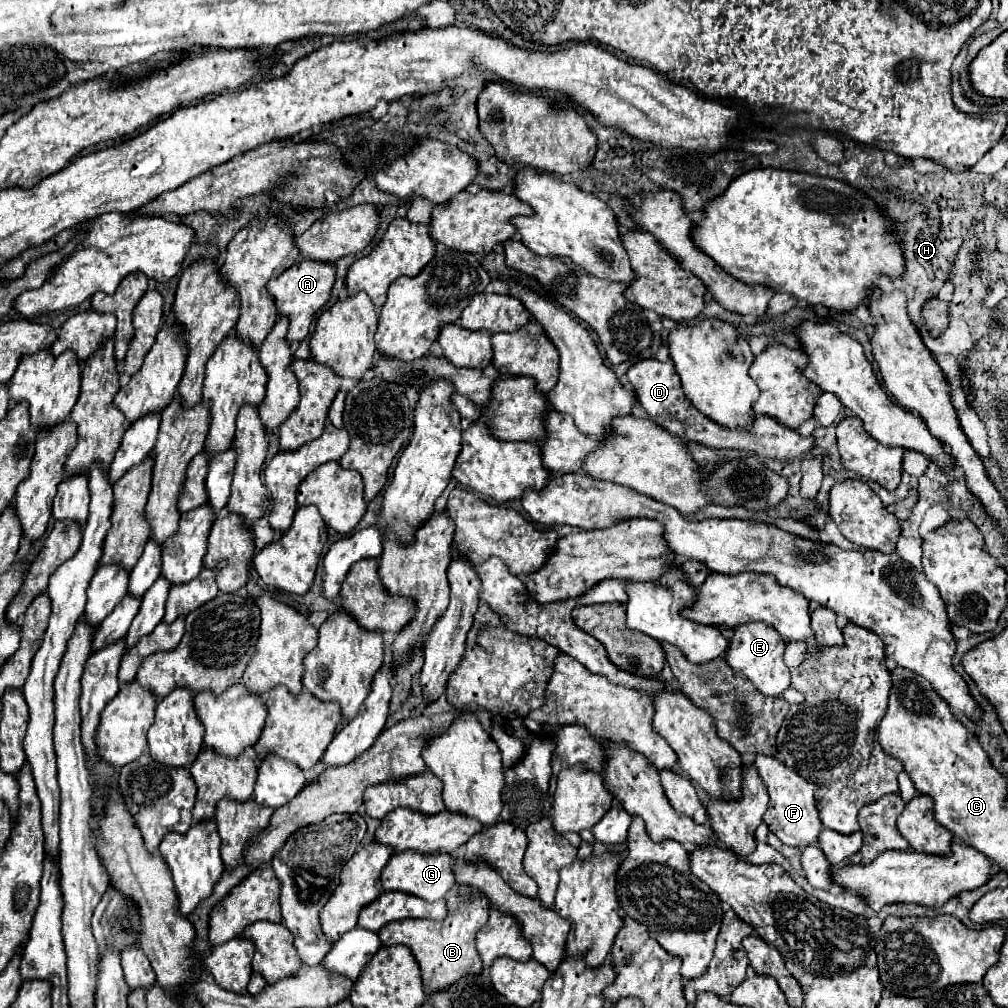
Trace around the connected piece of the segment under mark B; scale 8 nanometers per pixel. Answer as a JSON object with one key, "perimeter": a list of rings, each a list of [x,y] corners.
{"perimeter":[[[455,884],[451,892],[447,892],[447,918],[441,922],[431,920],[415,920],[407,918],[403,922],[389,922],[383,930],[379,930],[379,940],[383,946],[405,944],[415,954],[415,960],[421,968],[423,984],[427,992],[443,990],[451,986],[451,982],[459,980],[465,974],[479,974],[483,964],[475,950],[475,934],[487,922],[489,916],[489,902],[479,894],[479,890],[471,886]]]}

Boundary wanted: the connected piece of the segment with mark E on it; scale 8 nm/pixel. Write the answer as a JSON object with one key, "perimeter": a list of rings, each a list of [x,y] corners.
{"perimeter":[[[751,622],[733,630],[731,644],[725,652],[725,662],[735,670],[735,674],[743,674],[761,694],[765,696],[781,696],[789,688],[789,668],[783,662],[785,640],[767,624]]]}

